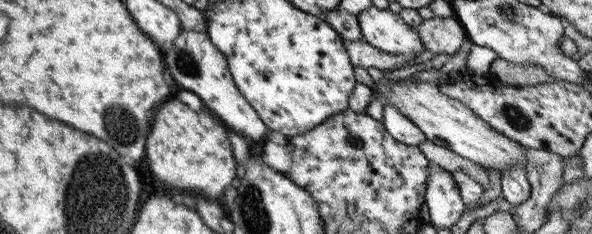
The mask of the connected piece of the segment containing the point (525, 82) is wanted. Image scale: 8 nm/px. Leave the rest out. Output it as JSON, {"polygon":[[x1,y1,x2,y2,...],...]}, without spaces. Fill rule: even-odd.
{"polygon":[[498,57,489,65,488,75,492,75,503,84,518,87,535,86,550,79,547,72,540,66,513,64]]}

